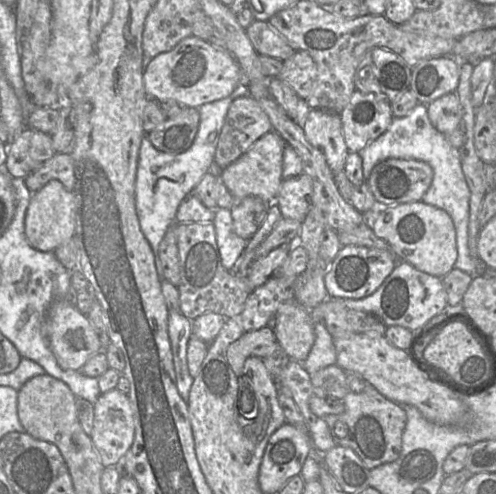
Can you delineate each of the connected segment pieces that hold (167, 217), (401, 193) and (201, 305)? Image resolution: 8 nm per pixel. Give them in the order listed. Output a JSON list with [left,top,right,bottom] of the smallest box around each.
[[136,78,248,264],[367,158,433,206],[176,222,253,320]]

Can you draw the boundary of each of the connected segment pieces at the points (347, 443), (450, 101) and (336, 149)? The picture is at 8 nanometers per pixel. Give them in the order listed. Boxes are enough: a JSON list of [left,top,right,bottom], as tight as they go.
[[322,384,407,470],[427,92,462,134],[302,109,349,171]]

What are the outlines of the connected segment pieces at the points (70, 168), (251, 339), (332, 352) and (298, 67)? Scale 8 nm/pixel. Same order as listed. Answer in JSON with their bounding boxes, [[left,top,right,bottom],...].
[[24,149,75,192],[226,325,278,377],[302,322,337,374],[277,51,317,100]]

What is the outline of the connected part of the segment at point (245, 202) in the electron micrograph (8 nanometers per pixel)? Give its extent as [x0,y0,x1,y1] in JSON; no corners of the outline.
[230,196,271,240]

